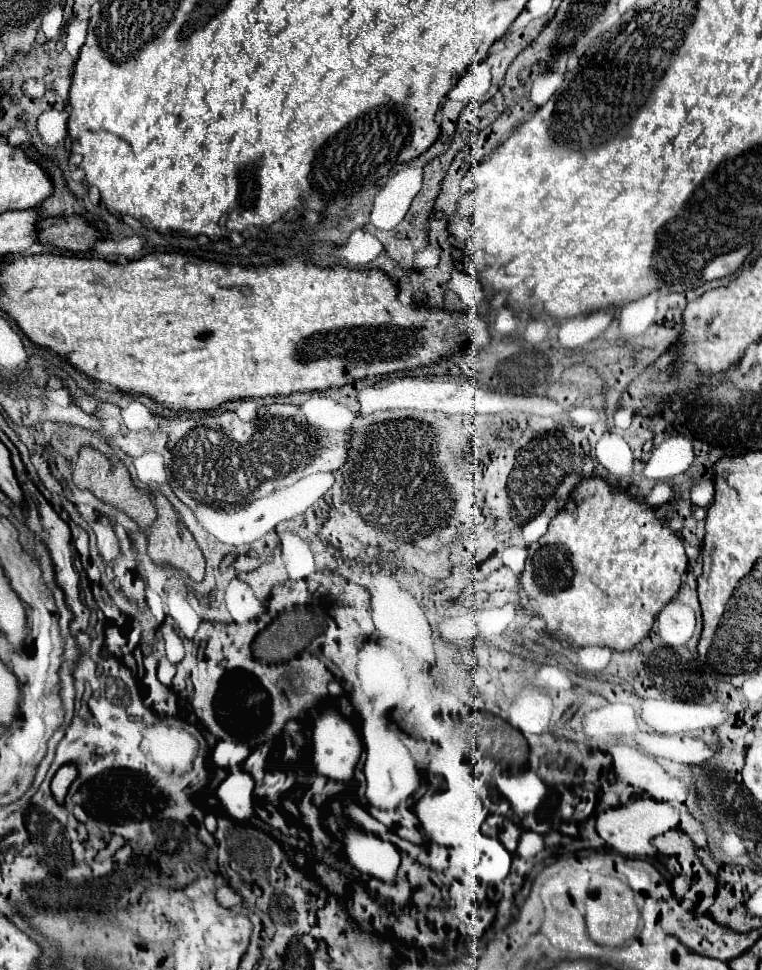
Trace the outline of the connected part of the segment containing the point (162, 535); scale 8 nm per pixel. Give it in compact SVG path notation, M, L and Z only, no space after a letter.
M154 493L154 503L156 503L156 509L158 509L158 517L150 525L150 535L148 535L148 539L150 539L150 543L148 543L150 557L158 565L170 563L176 569L186 571L196 583L200 583L204 579L204 555L202 555L194 535L186 529L186 525L180 521L176 509L170 505L170 501L162 493Z

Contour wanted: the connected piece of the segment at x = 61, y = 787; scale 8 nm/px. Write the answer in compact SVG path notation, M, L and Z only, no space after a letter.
M64 765L58 769L58 773L52 779L52 793L54 793L56 801L64 801L66 791L68 791L70 783L76 779L76 775L78 775L78 769L74 765Z

